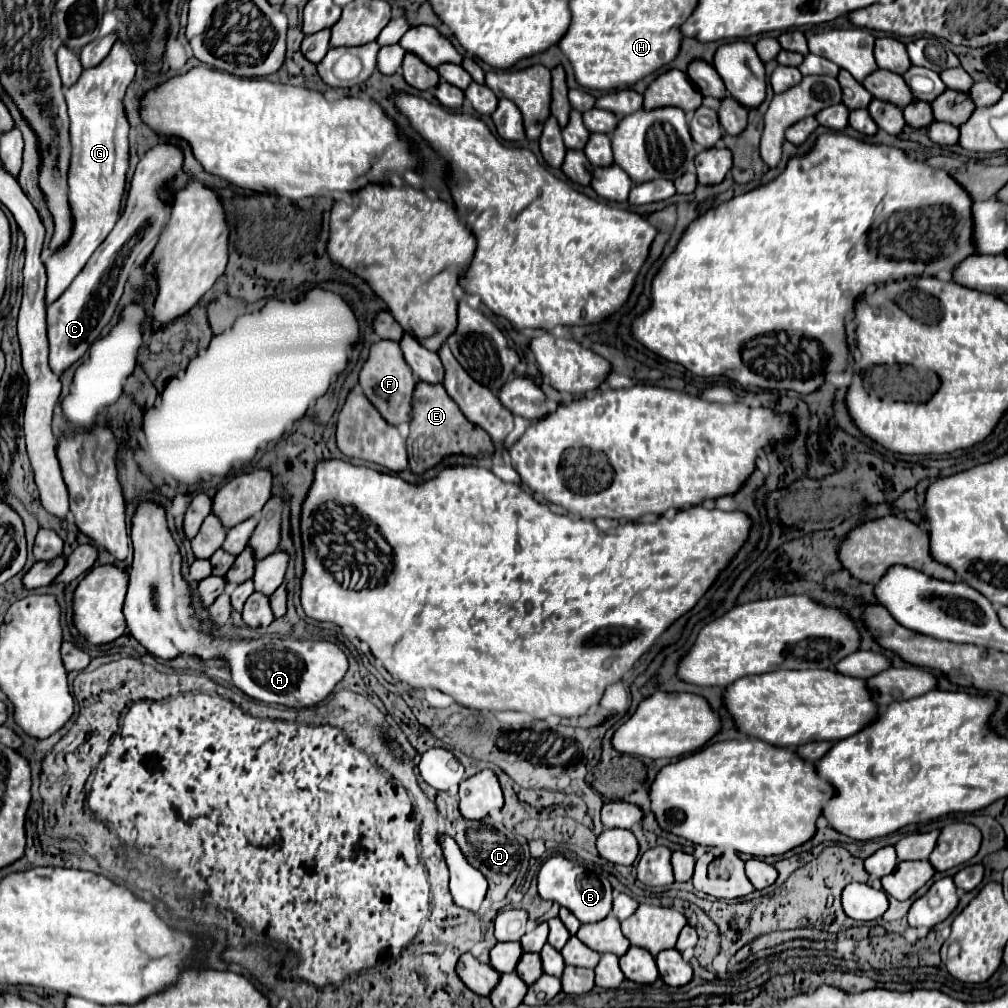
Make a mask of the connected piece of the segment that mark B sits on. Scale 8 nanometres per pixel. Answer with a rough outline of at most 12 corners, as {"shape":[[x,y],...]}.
{"shape":[[562,855],[538,873],[538,893],[582,923],[612,911],[612,885]]}

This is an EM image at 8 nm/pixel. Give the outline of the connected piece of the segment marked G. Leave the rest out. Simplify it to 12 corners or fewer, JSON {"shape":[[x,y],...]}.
{"shape":[[118,39],[64,89],[66,243],[44,259],[54,303],[116,225],[128,171]]}

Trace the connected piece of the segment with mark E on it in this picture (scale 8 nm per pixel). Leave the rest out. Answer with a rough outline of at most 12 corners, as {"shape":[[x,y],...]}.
{"shape":[[438,383],[412,397],[410,469],[422,473],[450,453],[492,451]]}

